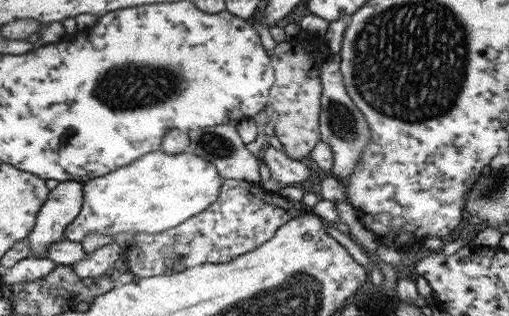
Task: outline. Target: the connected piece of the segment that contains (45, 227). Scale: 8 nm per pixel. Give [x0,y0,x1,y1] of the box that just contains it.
[26,181,84,259]

